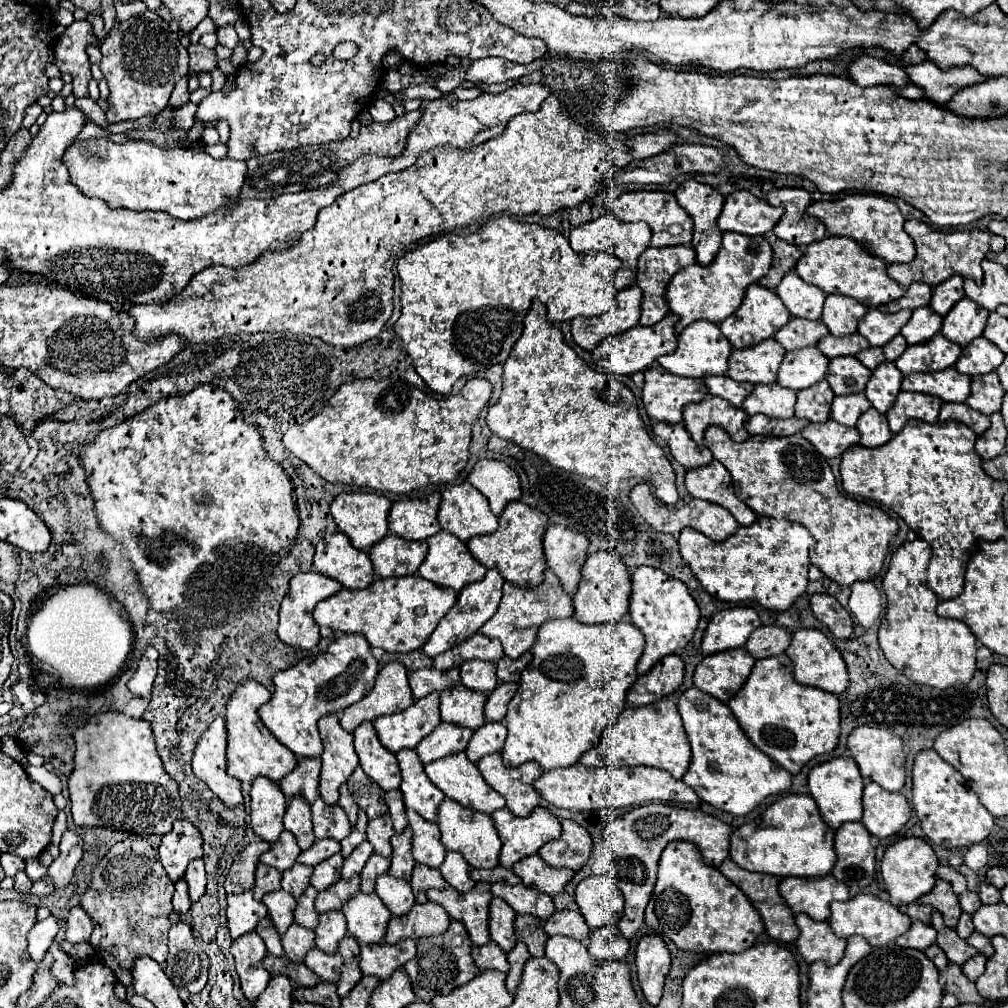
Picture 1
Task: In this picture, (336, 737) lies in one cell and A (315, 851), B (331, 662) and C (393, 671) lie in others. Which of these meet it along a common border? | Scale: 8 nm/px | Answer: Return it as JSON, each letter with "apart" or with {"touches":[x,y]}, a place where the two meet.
{"A":"apart","B":{"touches":[319,732]},"C":{"touches":[343,727]}}

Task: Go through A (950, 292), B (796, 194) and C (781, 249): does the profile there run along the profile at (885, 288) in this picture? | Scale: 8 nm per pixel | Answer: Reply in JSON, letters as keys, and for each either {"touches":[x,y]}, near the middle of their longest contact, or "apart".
{"A":"apart","B":{"touches":[816,241]},"C":{"touches":[799,258]}}

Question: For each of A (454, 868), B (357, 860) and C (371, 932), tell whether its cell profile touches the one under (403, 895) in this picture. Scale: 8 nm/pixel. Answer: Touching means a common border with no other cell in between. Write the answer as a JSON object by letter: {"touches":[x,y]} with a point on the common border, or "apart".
{"A":"apart","B":"apart","C":{"touches":[383,903]}}

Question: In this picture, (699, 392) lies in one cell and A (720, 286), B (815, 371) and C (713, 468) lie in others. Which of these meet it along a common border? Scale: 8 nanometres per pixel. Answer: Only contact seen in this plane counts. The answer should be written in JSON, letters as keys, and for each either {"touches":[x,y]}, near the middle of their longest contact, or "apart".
{"A":"apart","B":"apart","C":"apart"}

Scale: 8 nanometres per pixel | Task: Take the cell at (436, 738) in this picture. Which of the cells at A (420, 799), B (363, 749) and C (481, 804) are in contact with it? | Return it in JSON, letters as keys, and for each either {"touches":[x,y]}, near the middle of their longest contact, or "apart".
{"A":{"touches":[419,757]},"B":"apart","C":{"touches":[444,757]}}

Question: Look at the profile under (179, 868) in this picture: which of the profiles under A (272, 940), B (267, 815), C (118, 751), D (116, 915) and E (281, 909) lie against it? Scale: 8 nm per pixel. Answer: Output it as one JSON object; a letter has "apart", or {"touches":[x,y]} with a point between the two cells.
{"A":"apart","B":"apart","C":{"touches":[172,826]},"D":{"touches":[163,867]},"E":"apart"}

